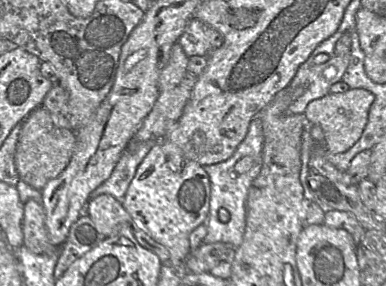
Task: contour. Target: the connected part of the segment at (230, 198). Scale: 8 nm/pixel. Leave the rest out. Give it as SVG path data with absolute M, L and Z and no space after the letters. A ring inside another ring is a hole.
M257 116L253 118L252 121L250 122L248 132L244 140L239 144L239 146L229 159L220 163L203 166L210 180L209 213L208 218L205 222L205 225L207 225L207 235L203 240L203 244L221 242L226 244L227 247L232 247L236 249L242 243L246 226L246 199L252 182L259 175L262 168L263 146L264 146L263 127L260 117ZM220 208L226 209L230 214L230 218L227 223L221 222L218 218L218 211Z

